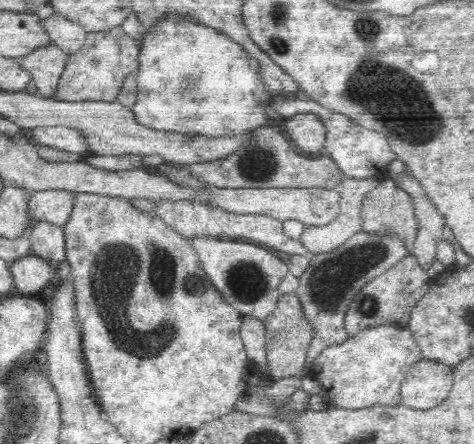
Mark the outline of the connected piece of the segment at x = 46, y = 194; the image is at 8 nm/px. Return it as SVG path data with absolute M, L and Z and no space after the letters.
M40 190L40 192L31 192L28 205L28 228L26 234L32 228L34 222L47 222L56 226L63 226L68 220L73 209L73 202L78 192L70 192L69 190Z

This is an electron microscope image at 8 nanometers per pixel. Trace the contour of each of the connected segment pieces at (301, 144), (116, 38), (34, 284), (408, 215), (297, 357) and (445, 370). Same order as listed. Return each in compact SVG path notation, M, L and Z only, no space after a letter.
M300 114L284 119L283 130L294 140L300 152L318 152L324 148L327 130L314 114Z
M121 25L102 32L87 33L84 46L69 56L53 94L58 101L117 101L124 80L136 74L139 68L139 50L134 38L124 32Z
M34 254L24 256L10 263L16 292L22 295L38 295L50 283L55 274L46 259Z
M384 178L378 187L368 192L361 206L361 217L363 220L362 230L366 234L399 236L406 245L408 255L413 255L412 244L416 240L416 234L418 234L418 220L416 220L416 213L414 213L412 197L408 192L398 187L394 180Z
M294 293L282 294L274 312L263 321L266 331L267 367L276 381L296 375L304 376L307 348L314 334L314 329L308 322L300 297L296 297Z
M420 360L410 366L400 384L402 404L416 410L436 408L448 396L454 380L453 369L434 360Z

